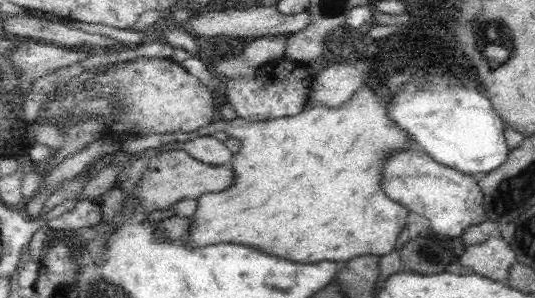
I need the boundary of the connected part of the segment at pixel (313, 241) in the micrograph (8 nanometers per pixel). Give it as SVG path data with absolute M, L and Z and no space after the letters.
M369 87L359 89L350 101L347 101L340 109L323 108L316 106L305 108L301 113L292 117L278 118L270 121L246 121L243 117L233 117L233 119L219 120L197 130L199 135L211 135L216 131L224 131L233 139L241 141L241 149L232 155L232 162L229 164L232 169L232 184L228 188L222 189L220 192L205 192L197 196L197 205L191 216L189 229L186 230L180 241L184 241L184 245L191 246L207 246L219 245L219 243L236 243L237 245L251 245L251 249L261 249L261 253L273 253L273 257L285 257L285 261L309 261L313 265L313 261L353 261L359 257L382 257L389 253L395 245L395 239L399 232L406 225L408 209L401 207L397 202L391 201L380 188L380 175L383 173L383 165L385 159L391 153L397 153L401 149L416 148L412 143L412 139L408 137L408 133L401 130L401 127L391 123L392 119L387 119L385 115L385 103L379 101L375 97L375 93Z

